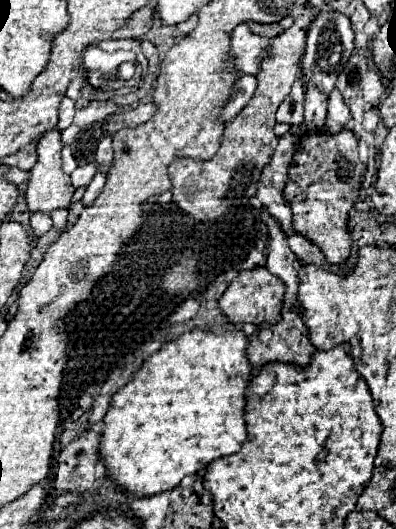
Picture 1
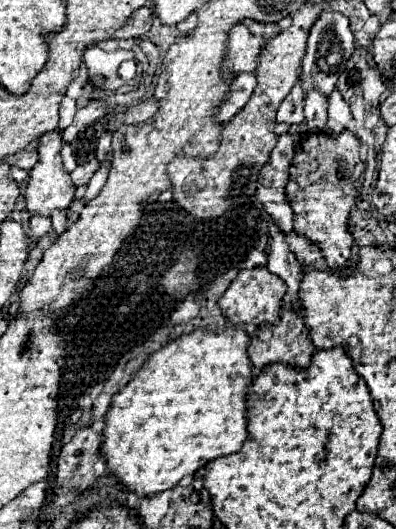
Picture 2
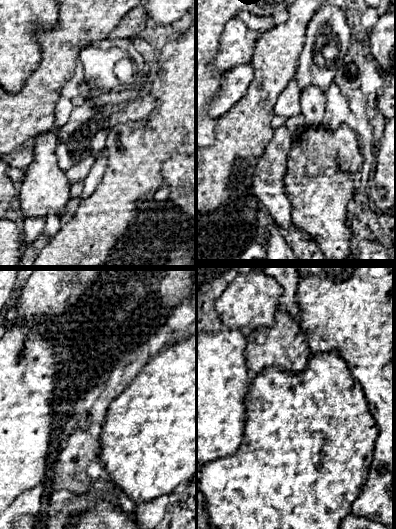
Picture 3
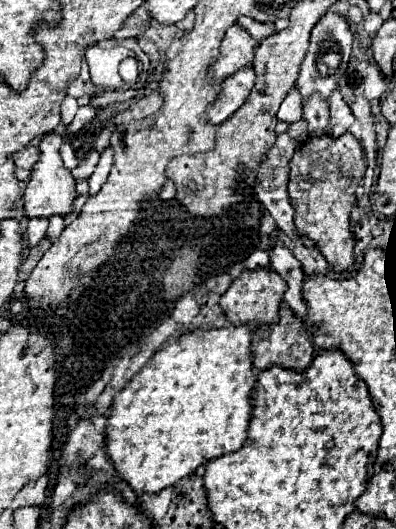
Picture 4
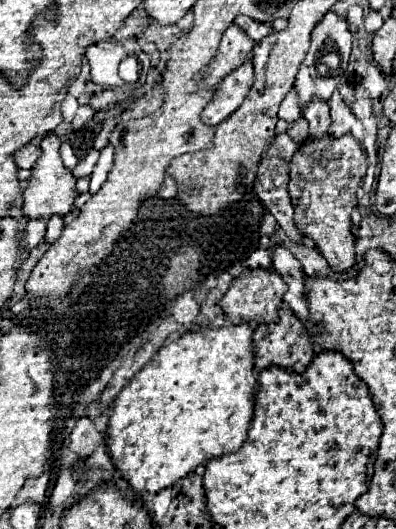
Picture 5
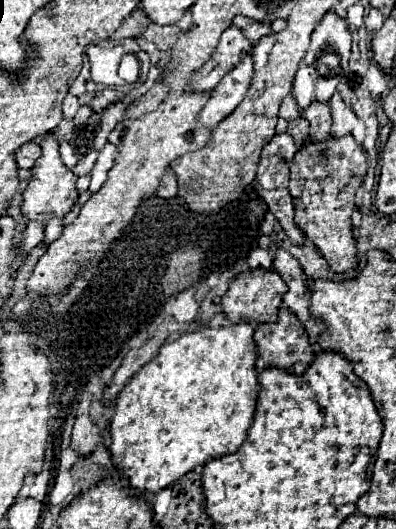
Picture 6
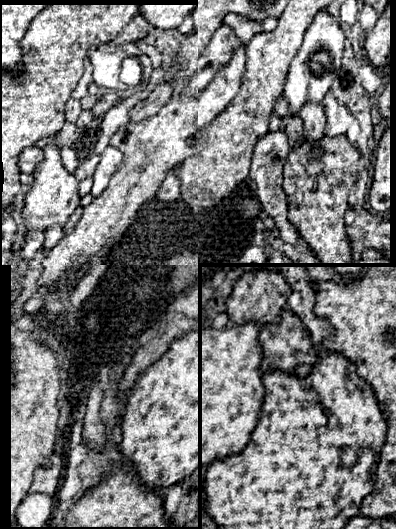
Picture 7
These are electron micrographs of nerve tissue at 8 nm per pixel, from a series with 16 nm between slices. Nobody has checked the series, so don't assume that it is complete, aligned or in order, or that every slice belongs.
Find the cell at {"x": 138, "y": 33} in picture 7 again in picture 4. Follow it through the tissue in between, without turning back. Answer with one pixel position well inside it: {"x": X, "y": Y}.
{"x": 137, "y": 25}

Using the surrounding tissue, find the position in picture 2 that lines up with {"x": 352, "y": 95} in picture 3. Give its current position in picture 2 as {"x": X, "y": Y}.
{"x": 355, "y": 101}

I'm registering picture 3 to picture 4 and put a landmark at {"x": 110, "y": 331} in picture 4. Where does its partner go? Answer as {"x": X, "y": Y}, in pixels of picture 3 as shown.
{"x": 106, "y": 337}

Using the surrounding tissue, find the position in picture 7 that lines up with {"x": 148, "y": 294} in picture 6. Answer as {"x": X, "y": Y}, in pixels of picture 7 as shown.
{"x": 158, "y": 291}

